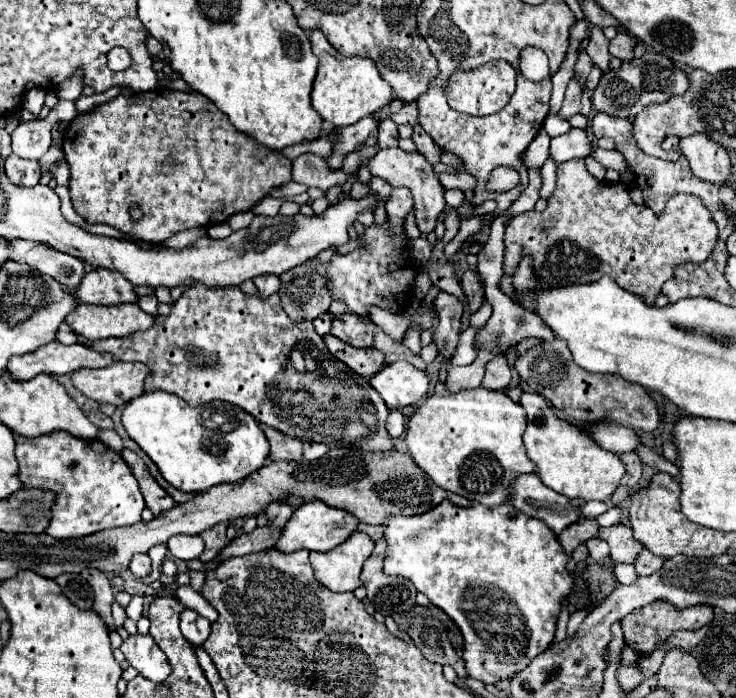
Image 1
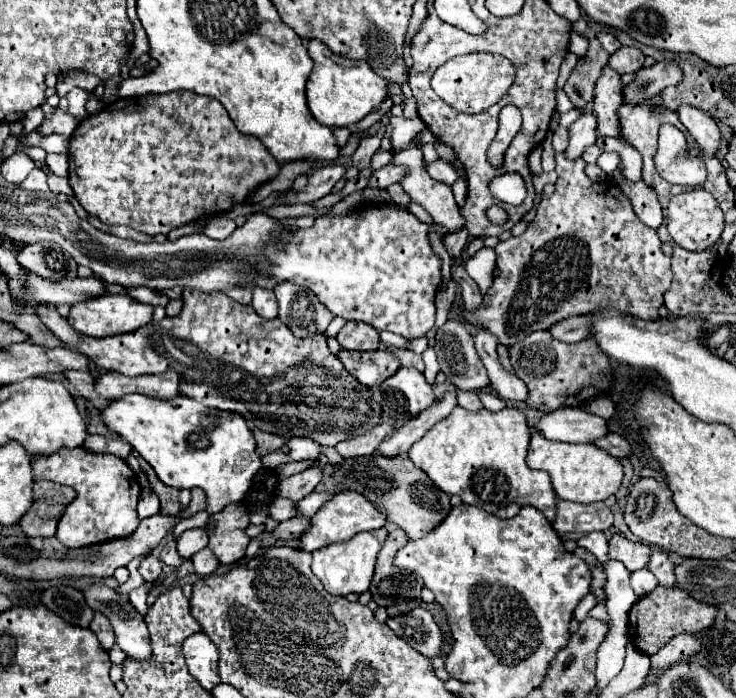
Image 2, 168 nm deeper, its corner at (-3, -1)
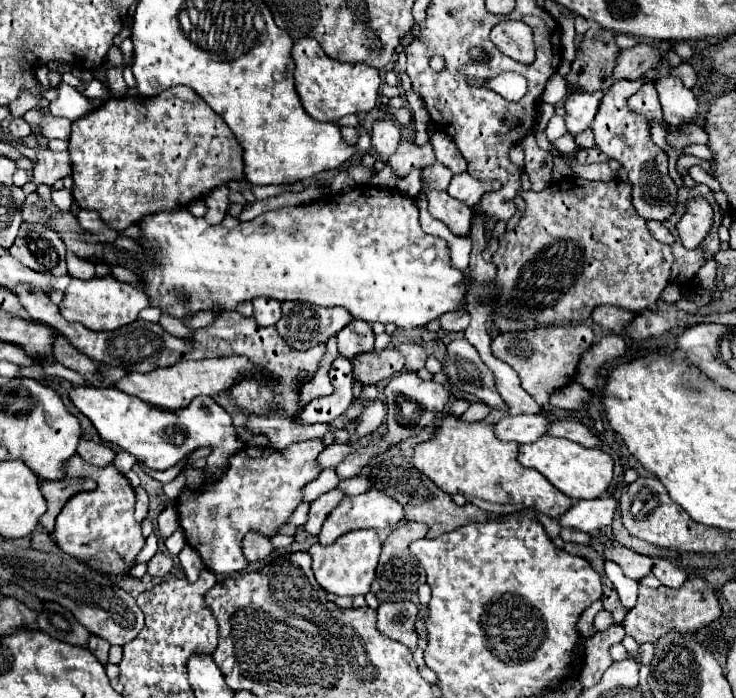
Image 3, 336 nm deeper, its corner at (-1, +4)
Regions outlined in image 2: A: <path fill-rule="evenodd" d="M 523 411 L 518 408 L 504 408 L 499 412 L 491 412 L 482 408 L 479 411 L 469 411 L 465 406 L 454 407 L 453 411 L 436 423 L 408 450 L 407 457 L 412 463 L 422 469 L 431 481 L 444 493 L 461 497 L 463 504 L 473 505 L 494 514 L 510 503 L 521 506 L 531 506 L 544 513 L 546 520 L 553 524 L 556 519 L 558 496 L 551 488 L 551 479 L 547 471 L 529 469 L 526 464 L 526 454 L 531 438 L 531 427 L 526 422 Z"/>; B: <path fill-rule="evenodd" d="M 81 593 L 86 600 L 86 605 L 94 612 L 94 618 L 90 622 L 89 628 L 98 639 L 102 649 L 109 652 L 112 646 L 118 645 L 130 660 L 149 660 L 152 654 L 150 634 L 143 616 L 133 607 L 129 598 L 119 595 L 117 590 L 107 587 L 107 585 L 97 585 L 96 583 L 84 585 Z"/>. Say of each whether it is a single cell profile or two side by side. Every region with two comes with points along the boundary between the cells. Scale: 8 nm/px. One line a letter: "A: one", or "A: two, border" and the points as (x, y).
A: one
B: two, border (94, 612), (99, 611), (109, 621), (115, 644)

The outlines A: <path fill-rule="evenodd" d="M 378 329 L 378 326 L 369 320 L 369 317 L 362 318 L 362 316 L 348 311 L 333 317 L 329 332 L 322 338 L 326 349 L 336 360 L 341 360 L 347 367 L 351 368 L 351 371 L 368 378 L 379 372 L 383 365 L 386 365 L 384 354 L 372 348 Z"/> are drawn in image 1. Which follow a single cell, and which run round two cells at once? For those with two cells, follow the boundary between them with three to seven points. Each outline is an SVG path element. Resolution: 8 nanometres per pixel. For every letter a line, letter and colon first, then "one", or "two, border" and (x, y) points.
A: two, border (329, 331), (352, 346), (371, 348)

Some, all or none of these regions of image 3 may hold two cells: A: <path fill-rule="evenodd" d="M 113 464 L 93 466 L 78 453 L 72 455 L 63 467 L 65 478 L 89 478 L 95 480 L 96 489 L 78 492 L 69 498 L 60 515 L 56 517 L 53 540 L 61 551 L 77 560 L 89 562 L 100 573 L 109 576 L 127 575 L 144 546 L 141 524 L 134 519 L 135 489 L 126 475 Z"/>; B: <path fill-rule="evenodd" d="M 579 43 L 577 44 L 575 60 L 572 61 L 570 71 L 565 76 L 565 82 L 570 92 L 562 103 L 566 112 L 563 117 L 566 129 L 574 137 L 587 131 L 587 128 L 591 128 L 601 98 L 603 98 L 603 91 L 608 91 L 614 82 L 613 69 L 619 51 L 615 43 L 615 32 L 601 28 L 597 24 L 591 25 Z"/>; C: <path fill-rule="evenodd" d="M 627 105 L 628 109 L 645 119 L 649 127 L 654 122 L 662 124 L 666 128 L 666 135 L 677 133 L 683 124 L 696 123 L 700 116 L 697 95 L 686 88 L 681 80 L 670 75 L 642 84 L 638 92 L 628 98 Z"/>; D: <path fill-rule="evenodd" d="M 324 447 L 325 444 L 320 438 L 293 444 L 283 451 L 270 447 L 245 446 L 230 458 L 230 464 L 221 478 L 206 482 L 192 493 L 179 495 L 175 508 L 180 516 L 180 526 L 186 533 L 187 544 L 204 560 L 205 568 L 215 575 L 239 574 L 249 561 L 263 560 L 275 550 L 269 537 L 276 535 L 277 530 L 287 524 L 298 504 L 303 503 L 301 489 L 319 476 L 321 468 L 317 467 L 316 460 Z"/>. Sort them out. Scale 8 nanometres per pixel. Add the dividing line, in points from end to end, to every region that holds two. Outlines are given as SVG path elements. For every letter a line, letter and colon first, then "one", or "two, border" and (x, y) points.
A: one
B: two, border (570, 91), (586, 91), (602, 91)
C: two, border (654, 81), (663, 117), (678, 129)
D: two, border (268, 537), (255, 529), (251, 529), (243, 536), (240, 545), (241, 553), (249, 560)

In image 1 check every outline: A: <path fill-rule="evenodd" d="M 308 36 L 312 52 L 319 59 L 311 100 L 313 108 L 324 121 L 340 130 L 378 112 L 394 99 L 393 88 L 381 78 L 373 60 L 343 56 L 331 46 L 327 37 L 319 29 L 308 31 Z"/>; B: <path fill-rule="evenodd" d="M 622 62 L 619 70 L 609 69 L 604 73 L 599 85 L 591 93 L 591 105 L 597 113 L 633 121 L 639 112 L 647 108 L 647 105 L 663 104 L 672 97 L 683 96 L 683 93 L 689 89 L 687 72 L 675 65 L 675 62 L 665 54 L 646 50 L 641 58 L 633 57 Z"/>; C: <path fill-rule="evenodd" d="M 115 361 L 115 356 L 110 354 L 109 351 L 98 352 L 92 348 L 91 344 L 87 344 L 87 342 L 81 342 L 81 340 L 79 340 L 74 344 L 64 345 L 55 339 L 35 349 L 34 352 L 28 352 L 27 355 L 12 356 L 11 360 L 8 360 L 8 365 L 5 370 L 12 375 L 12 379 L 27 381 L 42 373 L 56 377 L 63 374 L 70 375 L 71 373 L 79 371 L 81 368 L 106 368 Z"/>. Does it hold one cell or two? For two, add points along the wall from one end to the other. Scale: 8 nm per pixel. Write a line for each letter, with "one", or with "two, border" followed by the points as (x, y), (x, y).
A: one
B: one
C: one

